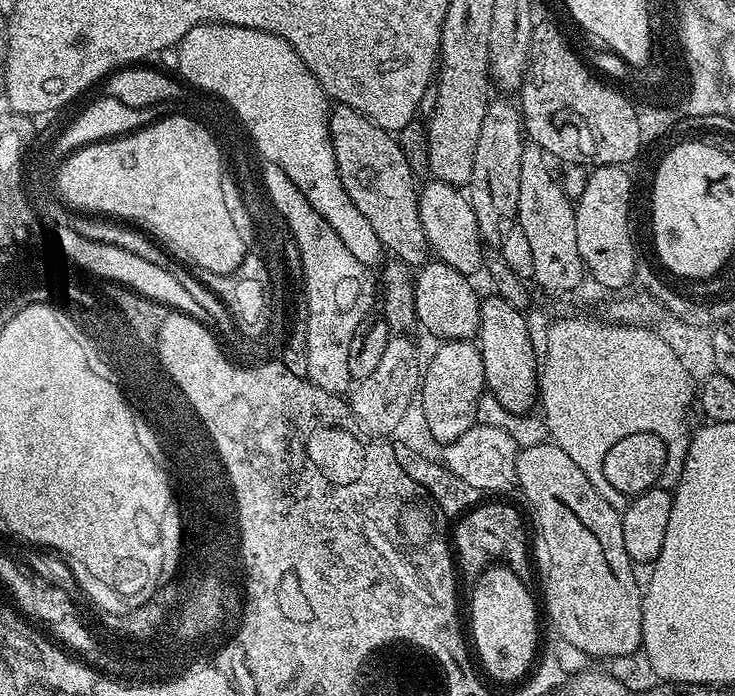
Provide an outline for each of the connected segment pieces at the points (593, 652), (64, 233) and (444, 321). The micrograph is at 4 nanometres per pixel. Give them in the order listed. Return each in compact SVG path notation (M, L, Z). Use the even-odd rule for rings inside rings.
M554 442L517 451L516 483L532 507L548 555L542 604L548 607L548 616L560 631L561 641L575 644L589 658L613 658L641 651L642 588L636 585L637 569L622 542L621 513L594 490L574 458Z
M62 228L58 238L56 237L56 244L64 257L71 261L77 269L88 273L95 279L115 282L133 293L138 293L148 299L185 313L200 323L205 323L209 319L206 310L191 297L187 289L184 289L182 282L175 278L174 274L170 274L168 270L164 270L162 266L155 265L154 262L147 261L146 258L139 257L138 254L131 253L130 250L111 246L110 243L83 238L76 231L69 228Z
M436 258L424 265L415 273L414 283L414 306L419 327L425 328L432 336L437 336L437 341L447 342L450 340L471 341L480 331L480 301L476 296L476 288L471 284L469 277L463 272L454 270L454 266L445 264L443 260Z

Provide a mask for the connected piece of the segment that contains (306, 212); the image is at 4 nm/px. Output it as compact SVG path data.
M265 163L263 178L263 188L272 192L281 212L291 220L292 229L295 229L303 249L305 271L308 273L308 290L305 292L308 332L304 336L307 379L327 392L347 393L354 384L350 374L350 342L354 339L354 330L358 330L366 317L373 315L372 303L378 300L378 284L372 281L373 269L358 262L358 258L346 250L342 238L334 234L334 226L330 226L330 222L326 222L310 202L306 202L302 190L286 178L286 170L276 164Z

